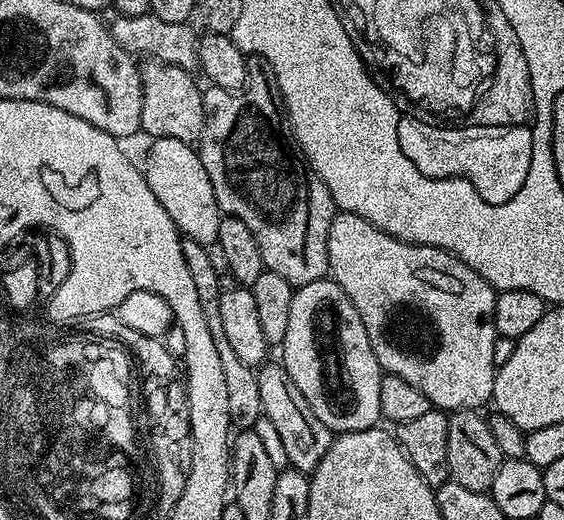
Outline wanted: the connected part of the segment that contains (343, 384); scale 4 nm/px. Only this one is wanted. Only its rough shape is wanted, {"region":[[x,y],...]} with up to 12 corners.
{"region":[[334,280],[295,288],[282,366],[335,434],[373,429],[384,370]]}

